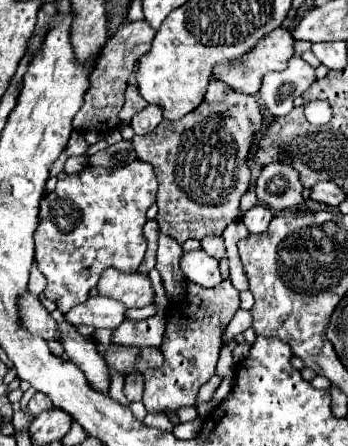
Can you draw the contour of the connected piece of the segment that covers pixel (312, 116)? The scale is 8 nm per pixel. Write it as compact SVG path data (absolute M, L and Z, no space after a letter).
M302 97L294 99L294 106L303 106L306 119L313 125L327 124L332 118L332 109L325 101L312 101L306 103Z

